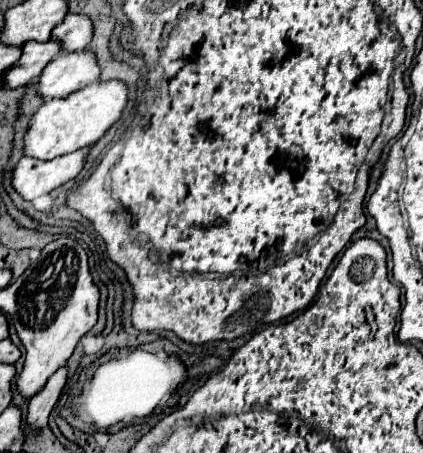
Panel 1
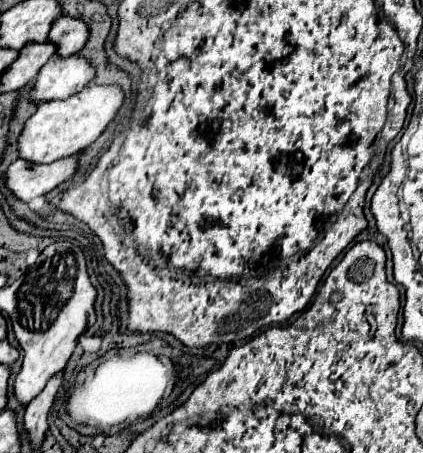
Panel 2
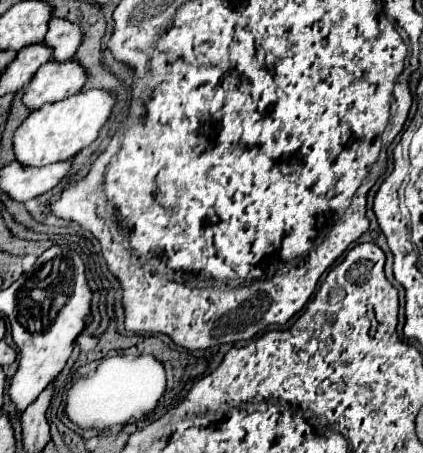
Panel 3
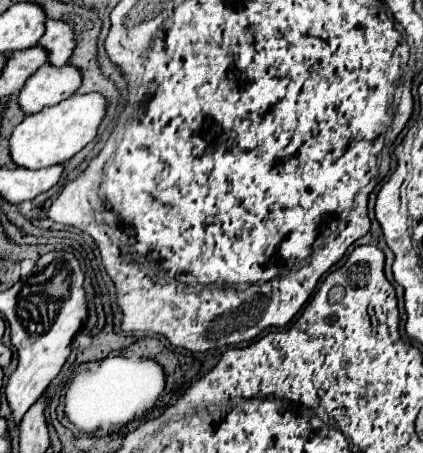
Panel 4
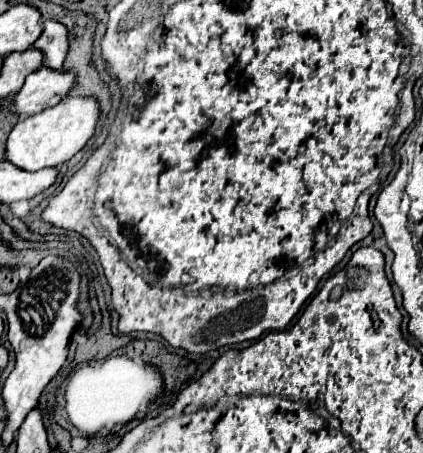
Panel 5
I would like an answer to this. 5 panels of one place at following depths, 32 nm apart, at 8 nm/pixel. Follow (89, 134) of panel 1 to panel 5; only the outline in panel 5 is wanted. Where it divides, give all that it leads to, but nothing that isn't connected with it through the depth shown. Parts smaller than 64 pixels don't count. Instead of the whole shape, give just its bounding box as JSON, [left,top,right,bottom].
[6,96,102,170]

